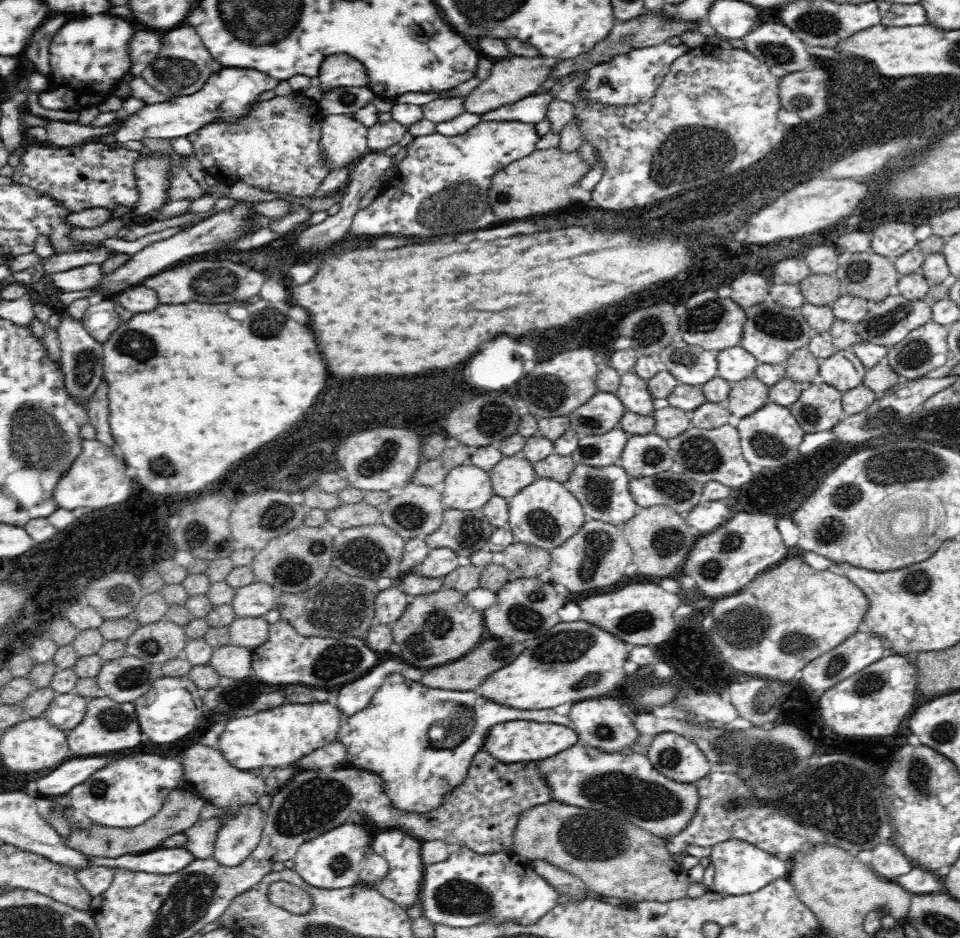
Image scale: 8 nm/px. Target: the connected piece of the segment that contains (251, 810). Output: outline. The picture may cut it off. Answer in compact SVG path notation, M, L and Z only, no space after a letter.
M207 803L199 812L199 819L220 819L222 824L216 832L214 838L213 857L224 866L238 866L250 853L258 846L265 823L266 812L262 811L262 807L257 803L240 804L236 810L222 808Z

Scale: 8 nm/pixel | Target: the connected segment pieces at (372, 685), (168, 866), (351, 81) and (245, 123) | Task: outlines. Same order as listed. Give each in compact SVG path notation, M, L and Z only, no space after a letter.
M382 662L371 668L363 677L343 685L338 694L338 708L344 718L356 714L359 710L368 706L374 693L384 684L386 676L392 672L399 672L402 676L413 681L419 681L424 676L424 668L412 668L402 662Z
M185 847L158 848L138 855L124 854L118 858L88 856L88 866L113 866L132 872L148 872L153 875L169 875L186 868L194 860L194 855Z
M344 54L324 59L319 68L319 78L323 93L338 87L366 87L370 79L360 61Z
M293 91L288 96L258 101L250 108L247 118L243 115L232 123L215 121L186 136L205 172L228 185L244 182L264 192L312 197L334 169L320 144L319 122L324 115L319 101Z

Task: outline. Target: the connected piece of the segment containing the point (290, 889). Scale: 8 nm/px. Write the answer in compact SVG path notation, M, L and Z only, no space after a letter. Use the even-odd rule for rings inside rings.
M275 882L270 885L269 899L272 904L289 910L292 914L306 914L312 908L312 897L304 889L288 882Z

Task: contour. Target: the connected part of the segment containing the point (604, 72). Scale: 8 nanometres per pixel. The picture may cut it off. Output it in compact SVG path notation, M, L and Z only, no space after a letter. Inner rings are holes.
M664 43L633 50L628 54L613 56L608 62L596 62L594 66L586 68L586 82L580 86L580 99L588 99L590 103L612 105L616 107L634 106L645 103L655 94L662 84L665 74L672 63L690 50L686 45L670 46Z

